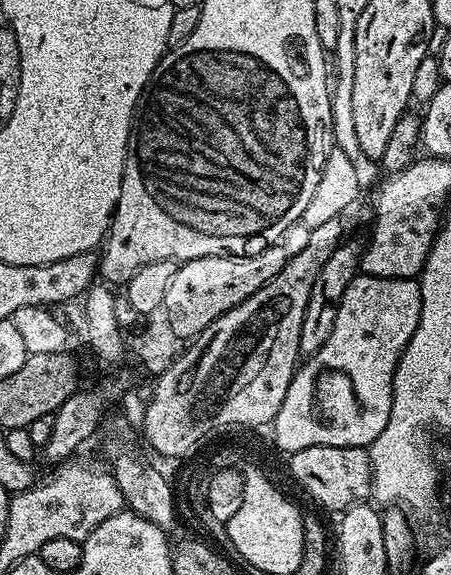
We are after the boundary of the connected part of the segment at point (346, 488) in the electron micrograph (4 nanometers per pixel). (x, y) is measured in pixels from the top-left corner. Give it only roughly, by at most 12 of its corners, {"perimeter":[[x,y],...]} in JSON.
{"perimeter":[[305,447],[291,477],[335,515],[372,496],[366,448]]}

